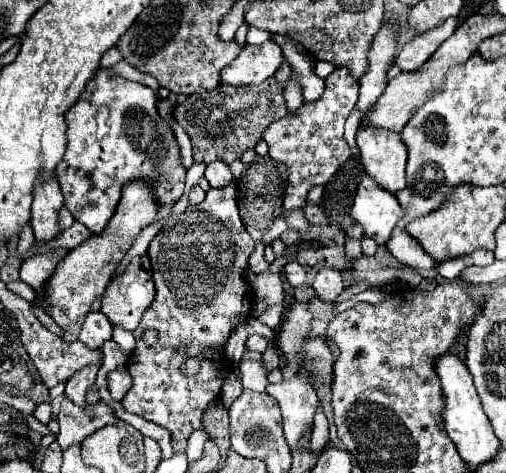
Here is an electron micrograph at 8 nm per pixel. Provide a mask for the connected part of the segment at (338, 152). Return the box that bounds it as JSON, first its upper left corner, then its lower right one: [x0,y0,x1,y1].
[264,68,358,212]

